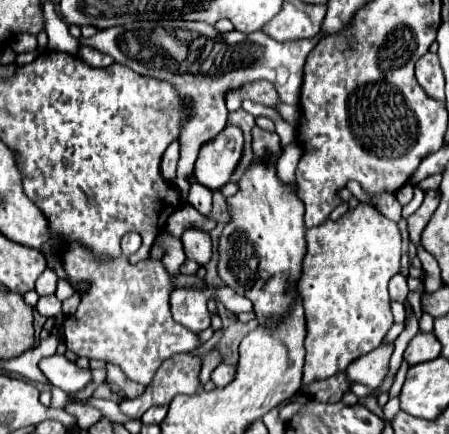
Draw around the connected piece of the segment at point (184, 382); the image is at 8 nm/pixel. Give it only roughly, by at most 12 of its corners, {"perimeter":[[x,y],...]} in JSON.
{"perimeter":[[173,354],[153,386],[119,402],[137,418],[151,406],[169,406],[177,394],[197,394],[201,358]]}

